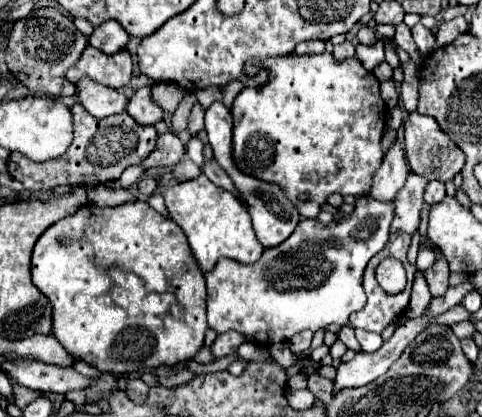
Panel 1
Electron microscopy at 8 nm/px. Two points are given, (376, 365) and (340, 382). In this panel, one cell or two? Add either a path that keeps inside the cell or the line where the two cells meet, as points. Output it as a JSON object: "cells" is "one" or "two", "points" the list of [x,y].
{"cells":"one","points":[[360,375]]}

